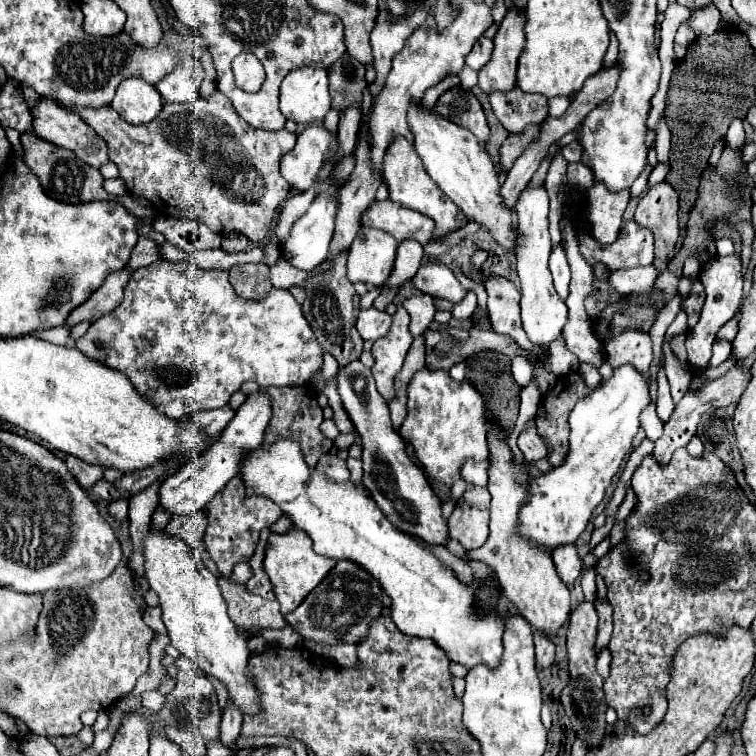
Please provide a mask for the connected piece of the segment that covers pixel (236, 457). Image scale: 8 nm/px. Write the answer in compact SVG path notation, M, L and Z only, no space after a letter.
M258 389L250 395L246 395L246 401L238 407L234 419L228 423L228 427L222 431L220 439L210 447L208 453L202 455L202 459L188 463L180 467L174 475L166 477L166 481L160 487L160 509L170 515L192 515L196 511L202 511L206 501L218 493L218 489L224 489L226 481L238 475L238 467L242 465L242 459L250 449L256 449L264 439L264 429L272 417L272 397L266 393L266 389Z

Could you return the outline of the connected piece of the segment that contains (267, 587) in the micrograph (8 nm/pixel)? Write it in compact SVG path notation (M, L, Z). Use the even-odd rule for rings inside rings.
M264 529L264 531L260 533L260 543L258 543L258 547L256 547L254 557L250 559L252 577L250 577L250 581L246 583L246 589L250 589L250 591L256 593L256 595L262 595L264 599L274 599L272 583L270 583L270 579L268 579L264 567L262 567L262 563L264 563L264 547L266 547L266 539L268 539L268 535L270 535L268 529Z

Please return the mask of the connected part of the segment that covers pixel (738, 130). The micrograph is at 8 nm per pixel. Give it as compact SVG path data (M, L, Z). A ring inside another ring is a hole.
M742 119L732 121L732 125L728 127L728 133L726 133L726 145L732 149L740 149L744 143L746 143L746 135L744 135Z

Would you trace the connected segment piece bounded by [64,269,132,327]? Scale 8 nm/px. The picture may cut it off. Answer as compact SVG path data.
M122 269L122 271L116 271L112 275L106 277L104 285L100 289L96 289L80 307L76 307L64 321L64 325L68 327L74 327L82 321L96 321L100 319L102 315L114 311L120 301L122 301L122 291L126 287L126 281L130 279L132 271L128 269Z

